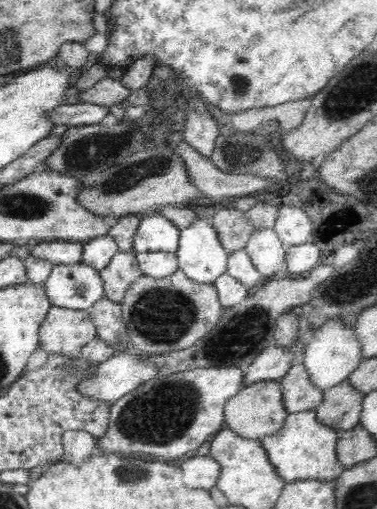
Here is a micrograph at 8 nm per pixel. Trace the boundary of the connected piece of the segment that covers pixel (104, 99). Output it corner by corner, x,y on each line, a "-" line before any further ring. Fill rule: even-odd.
107,76
107,78
99,80
92,88
79,91
77,98
79,98
81,104
89,103
108,107
121,103
131,93
132,90
125,87
119,79

